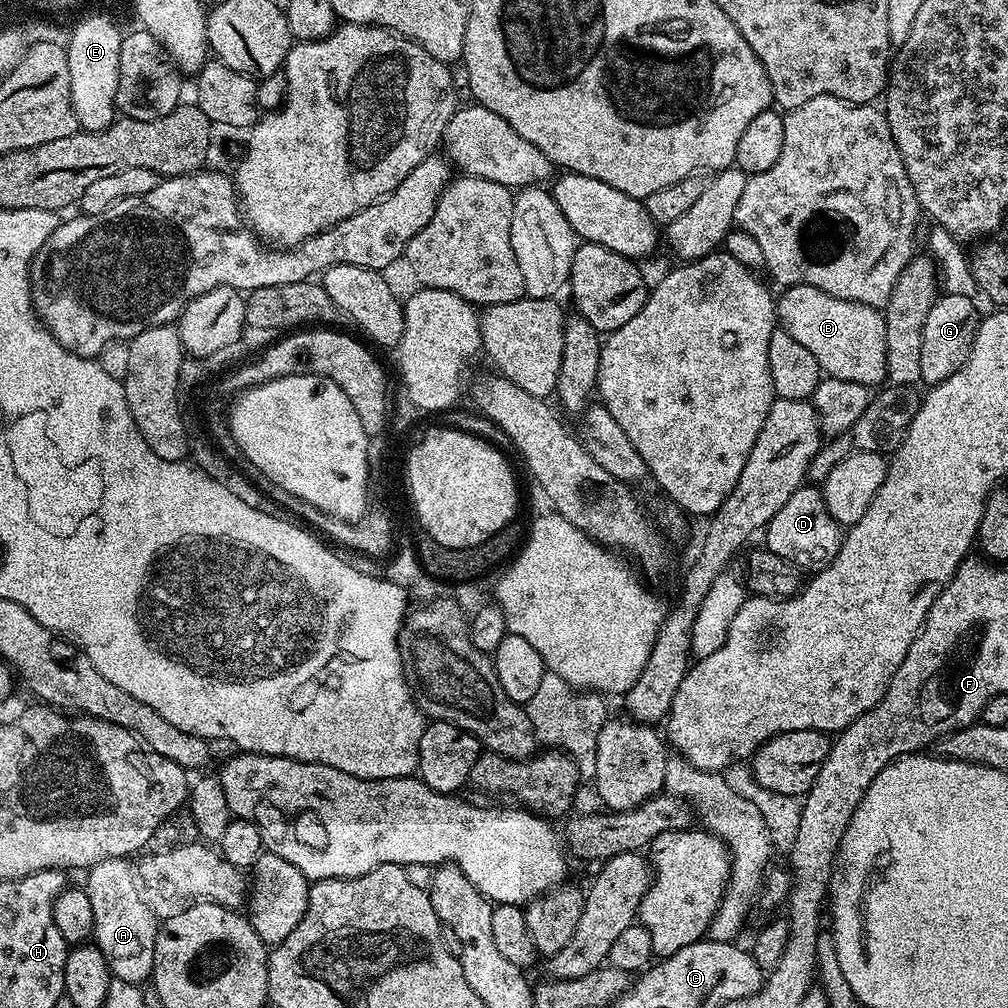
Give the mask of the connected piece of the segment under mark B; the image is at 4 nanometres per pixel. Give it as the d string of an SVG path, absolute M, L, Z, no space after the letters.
M805 284L791 285L781 292L784 293L781 296L779 293L776 300L779 327L818 358L818 366L825 377L858 382L870 390L888 380L888 337L881 309L846 302Z

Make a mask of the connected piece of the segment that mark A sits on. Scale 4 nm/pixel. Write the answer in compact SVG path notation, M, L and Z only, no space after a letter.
M120 857L104 859L87 871L84 889L93 907L93 939L107 960L113 977L125 984L145 983L152 975L154 944L157 942L159 919L143 897L137 869Z

